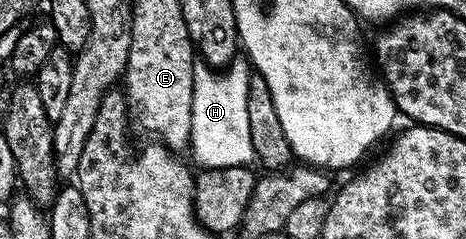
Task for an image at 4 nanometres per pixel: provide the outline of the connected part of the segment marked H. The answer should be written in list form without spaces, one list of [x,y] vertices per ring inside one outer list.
[[[202,59],[195,60],[189,148],[197,168],[225,169],[249,166],[255,160],[246,102],[252,73],[247,64],[240,64],[234,63],[226,70],[217,71]]]

